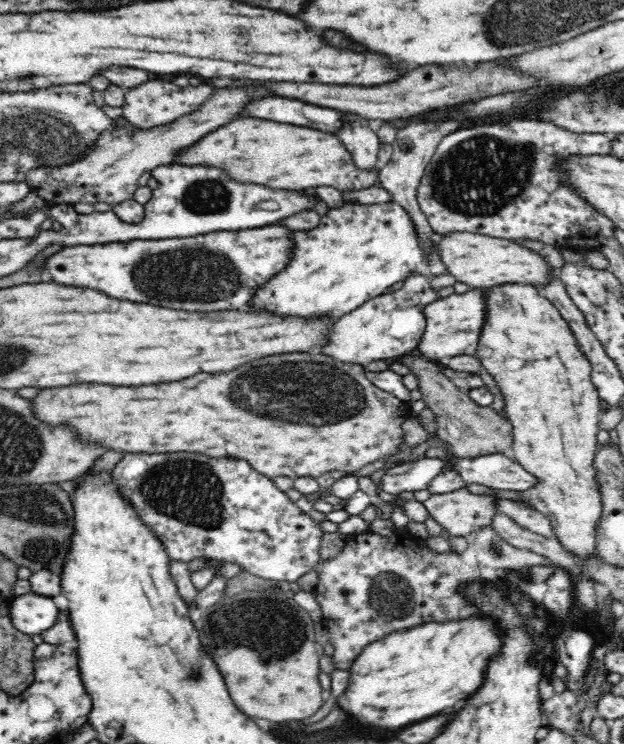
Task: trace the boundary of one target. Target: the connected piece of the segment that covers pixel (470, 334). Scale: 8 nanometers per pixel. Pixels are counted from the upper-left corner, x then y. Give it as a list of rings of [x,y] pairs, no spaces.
[[[472,289],[465,294],[453,293],[446,298],[439,298],[424,306],[424,317],[426,317],[426,328],[417,349],[423,357],[439,365],[456,356],[475,356],[480,336],[480,328],[486,316],[486,305],[482,297],[483,289]]]

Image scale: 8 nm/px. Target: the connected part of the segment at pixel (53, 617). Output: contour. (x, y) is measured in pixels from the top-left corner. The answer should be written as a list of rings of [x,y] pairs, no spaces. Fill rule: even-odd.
[[[29,592],[15,597],[10,605],[10,618],[24,635],[42,635],[58,620],[60,601]]]

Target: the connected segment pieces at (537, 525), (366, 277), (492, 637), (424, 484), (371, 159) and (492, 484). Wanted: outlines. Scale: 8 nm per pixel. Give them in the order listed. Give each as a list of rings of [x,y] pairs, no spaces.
[[[497,500],[494,505],[496,505],[496,512],[507,514],[520,526],[546,538],[556,537],[548,517],[540,511],[528,509],[528,507],[517,504],[512,500]]]
[[[388,200],[387,202],[382,202],[380,204],[344,202],[343,205],[338,208],[329,208],[326,214],[320,218],[320,222],[316,228],[310,228],[304,231],[291,231],[290,241],[294,243],[294,246],[292,246],[292,256],[290,256],[288,264],[286,264],[278,274],[272,276],[268,282],[264,282],[264,284],[262,284],[262,288],[258,290],[258,294],[254,296],[254,300],[250,300],[250,304],[248,304],[248,306],[264,308],[264,310],[268,310],[268,312],[276,312],[278,316],[298,316],[298,318],[320,318],[320,316],[322,316],[320,319],[337,321],[350,311],[356,310],[356,308],[361,304],[364,304],[367,300],[384,294],[384,290],[386,290],[388,286],[392,286],[392,284],[396,284],[396,282],[406,280],[406,276],[408,276],[410,272],[418,272],[425,276],[433,275],[434,277],[447,272],[446,267],[444,267],[444,263],[442,263],[442,261],[440,261],[440,257],[438,257],[435,242],[431,257],[429,259],[428,257],[424,257],[424,253],[422,253],[422,248],[420,248],[420,243],[418,243],[416,229],[414,229],[414,225],[412,225],[410,215],[408,215],[408,212],[404,211],[400,205],[396,204],[392,200]]]
[[[470,615],[460,620],[428,621],[410,628],[406,632],[394,632],[369,644],[358,656],[356,656],[352,666],[348,668],[350,672],[350,684],[344,692],[346,698],[346,712],[354,716],[356,720],[362,718],[366,726],[376,726],[376,728],[400,728],[414,724],[418,720],[424,720],[428,716],[434,716],[442,712],[444,708],[454,706],[458,700],[468,698],[474,694],[482,682],[484,682],[484,670],[488,666],[488,660],[500,652],[502,646],[501,631],[496,623],[492,623],[490,617],[476,617]]]
[[[423,457],[417,461],[400,463],[387,468],[376,484],[377,488],[394,495],[428,489],[430,481],[444,468],[441,458]]]
[[[348,114],[348,124],[338,132],[341,144],[351,153],[354,165],[362,171],[380,172],[378,155],[381,142],[368,119],[362,120],[358,115]]]
[[[494,453],[474,458],[459,458],[455,470],[470,483],[492,489],[528,492],[536,486],[537,478],[520,463],[512,461],[510,453]]]

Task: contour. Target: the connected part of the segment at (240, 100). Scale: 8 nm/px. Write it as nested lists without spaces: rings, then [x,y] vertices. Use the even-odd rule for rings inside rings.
[[[260,86],[260,88],[216,88],[212,100],[208,100],[208,104],[204,104],[204,108],[200,108],[198,112],[182,116],[180,120],[176,120],[172,124],[146,130],[138,129],[133,135],[130,135],[130,132],[124,126],[117,125],[115,131],[104,131],[99,136],[99,139],[95,142],[96,146],[90,150],[88,156],[61,167],[35,168],[25,174],[24,182],[30,188],[30,192],[34,192],[46,202],[48,208],[56,205],[73,207],[78,202],[92,205],[98,204],[98,202],[105,202],[109,205],[120,204],[125,200],[132,199],[133,192],[139,187],[138,179],[144,172],[151,172],[151,170],[160,165],[169,165],[174,162],[174,157],[188,148],[188,146],[192,146],[194,142],[198,142],[200,138],[204,138],[208,132],[214,132],[216,128],[232,122],[234,118],[244,116],[242,110],[244,110],[244,106],[248,102],[258,100],[258,98],[266,98],[266,96],[272,96],[272,94],[264,86]]]

